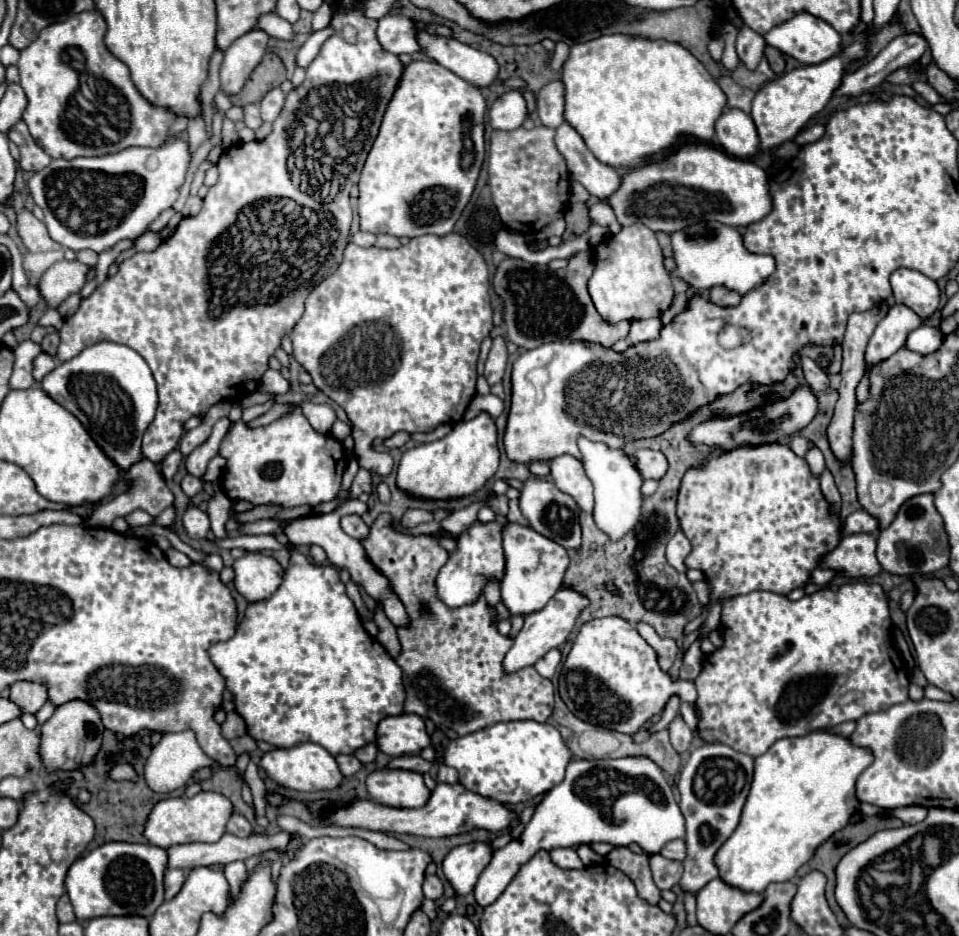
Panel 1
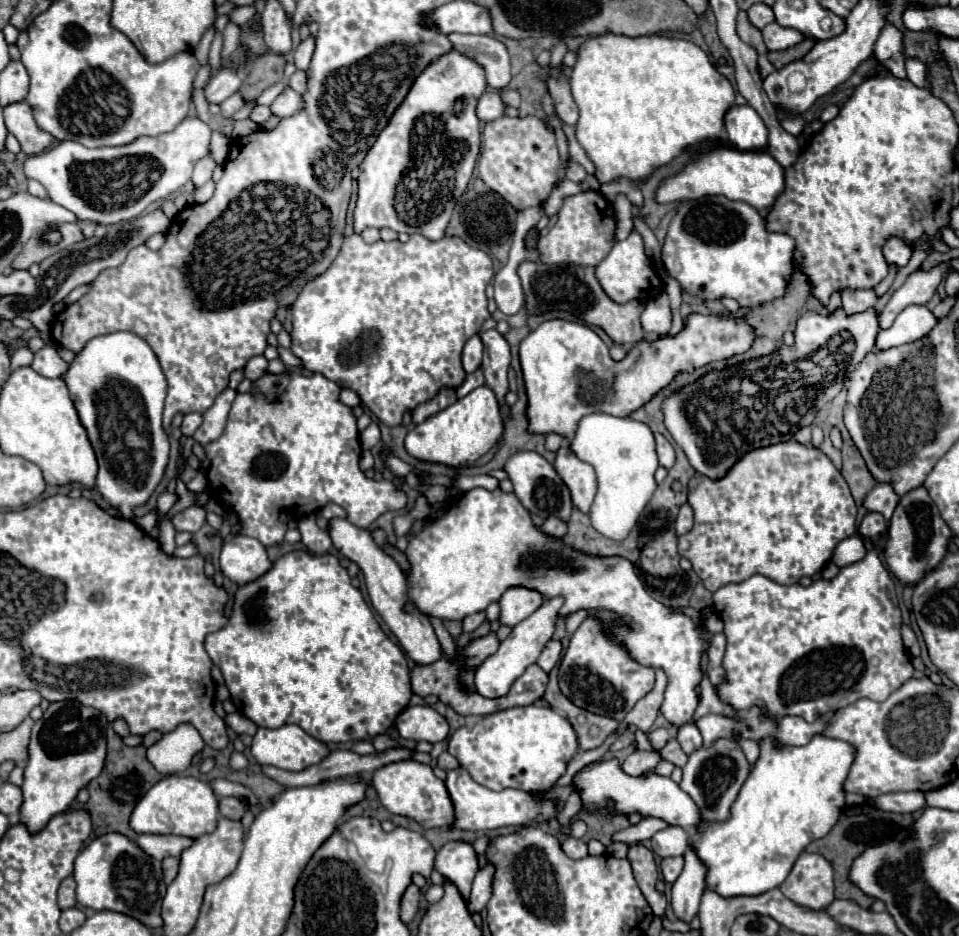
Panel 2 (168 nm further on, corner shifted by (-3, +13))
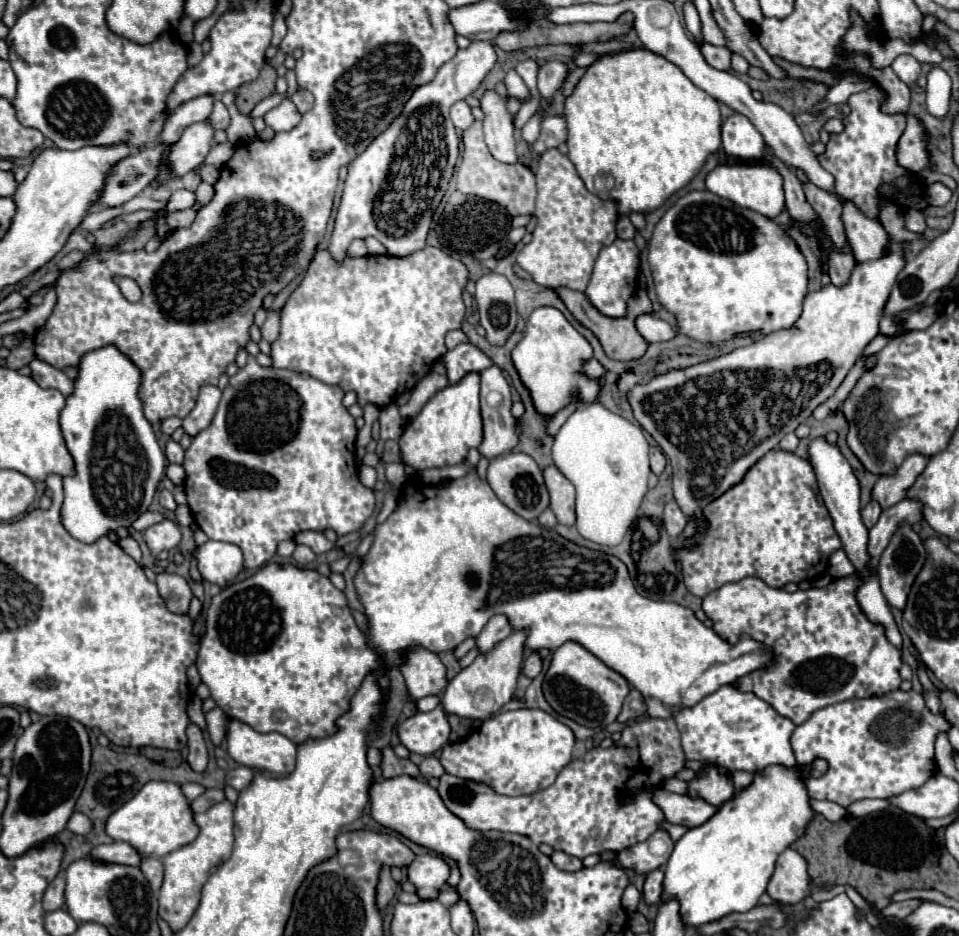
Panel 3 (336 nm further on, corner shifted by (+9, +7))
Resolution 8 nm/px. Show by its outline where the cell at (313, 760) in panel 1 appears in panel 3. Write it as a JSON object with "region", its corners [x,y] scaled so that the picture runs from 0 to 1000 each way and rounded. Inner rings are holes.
{"region":[[[250,769],[238,771],[238,806],[252,818],[279,823],[282,827],[304,825],[309,797],[290,782],[271,784]]]}

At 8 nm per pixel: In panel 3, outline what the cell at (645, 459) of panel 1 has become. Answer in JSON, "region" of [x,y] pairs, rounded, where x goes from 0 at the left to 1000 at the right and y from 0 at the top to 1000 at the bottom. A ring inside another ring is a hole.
{"region":[[[678,479],[678,500],[682,506],[690,506],[694,500],[694,487],[688,483],[688,479]]]}

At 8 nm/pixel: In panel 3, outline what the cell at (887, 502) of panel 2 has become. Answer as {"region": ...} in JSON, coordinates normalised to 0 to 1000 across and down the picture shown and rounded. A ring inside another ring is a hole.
{"region":[[[949,485],[932,506],[918,509],[918,513],[909,524],[909,532],[916,534],[920,543],[928,543],[934,536],[938,536],[945,530],[947,521],[964,504],[964,498],[968,496],[968,491],[970,489],[964,485]]]}

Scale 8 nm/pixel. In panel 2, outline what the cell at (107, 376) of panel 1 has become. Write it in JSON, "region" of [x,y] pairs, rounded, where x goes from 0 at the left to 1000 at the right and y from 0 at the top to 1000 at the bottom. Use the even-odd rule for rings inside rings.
{"region":[[[117,355],[96,361],[73,387],[65,406],[73,417],[73,425],[83,442],[83,451],[92,459],[92,468],[104,496],[100,521],[113,538],[123,541],[127,551],[136,553],[138,545],[156,532],[175,496],[177,474],[169,457],[173,402],[167,393],[167,387],[150,361],[138,355]]]}

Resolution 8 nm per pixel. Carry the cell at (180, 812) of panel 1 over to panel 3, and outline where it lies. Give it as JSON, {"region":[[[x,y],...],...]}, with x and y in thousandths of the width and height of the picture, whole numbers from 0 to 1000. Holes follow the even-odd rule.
{"region":[[[154,835],[140,853],[136,853],[121,870],[115,870],[111,878],[111,891],[121,900],[133,900],[148,917],[150,915],[173,915],[198,902],[206,893],[206,882],[198,865],[196,855],[181,835]]]}

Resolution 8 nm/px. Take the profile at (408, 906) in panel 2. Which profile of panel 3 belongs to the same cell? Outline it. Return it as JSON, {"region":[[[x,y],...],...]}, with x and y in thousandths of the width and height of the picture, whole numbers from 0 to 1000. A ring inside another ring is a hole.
{"region":[[[398,925],[394,936],[394,947],[392,947],[392,966],[398,974],[405,968],[405,964],[413,957],[413,953],[415,953],[415,944],[407,936],[407,925]]]}

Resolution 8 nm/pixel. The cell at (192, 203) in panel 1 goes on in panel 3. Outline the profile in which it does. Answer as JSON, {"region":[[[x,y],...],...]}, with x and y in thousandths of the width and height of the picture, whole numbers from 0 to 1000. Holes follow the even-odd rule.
{"region":[[[240,152],[223,154],[223,156],[221,156],[221,160],[219,160],[219,165],[217,165],[217,169],[215,169],[213,173],[215,173],[215,175],[223,175],[223,177],[229,177],[229,179],[231,179],[231,177],[242,169],[244,160],[246,160],[246,156],[244,156],[244,154],[240,154]]]}

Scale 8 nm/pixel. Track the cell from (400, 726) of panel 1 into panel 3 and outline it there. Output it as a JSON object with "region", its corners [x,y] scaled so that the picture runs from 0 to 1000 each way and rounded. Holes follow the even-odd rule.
{"region":[[[457,754],[450,761],[434,761],[415,778],[417,793],[434,806],[448,808],[457,803],[469,788],[469,774],[465,761]]]}

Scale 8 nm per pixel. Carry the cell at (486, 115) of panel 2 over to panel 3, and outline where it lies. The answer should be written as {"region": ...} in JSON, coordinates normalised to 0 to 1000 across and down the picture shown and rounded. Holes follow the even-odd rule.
{"region":[[[482,107],[482,109],[475,109],[469,118],[469,128],[471,132],[478,137],[478,139],[486,139],[488,135],[492,135],[494,130],[494,124],[490,120],[490,113]]]}

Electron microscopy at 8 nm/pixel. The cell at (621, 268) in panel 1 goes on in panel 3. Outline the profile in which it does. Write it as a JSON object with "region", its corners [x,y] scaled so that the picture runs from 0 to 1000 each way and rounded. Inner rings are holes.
{"region":[[[642,254],[636,263],[630,263],[630,267],[626,267],[621,282],[619,282],[617,297],[615,297],[609,314],[615,321],[615,325],[630,338],[649,340],[653,335],[655,318],[663,310],[663,297],[665,297],[665,265],[663,265],[661,256]]]}

